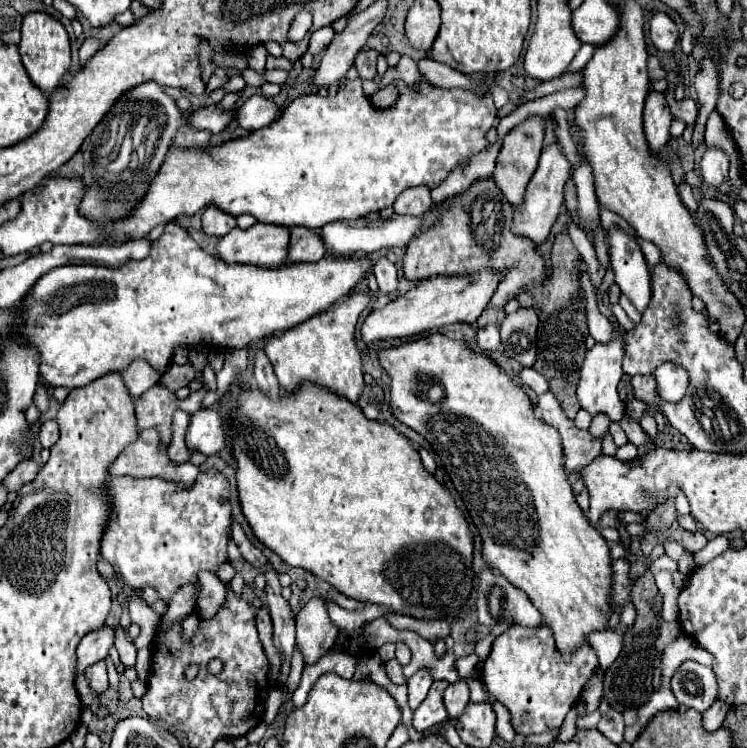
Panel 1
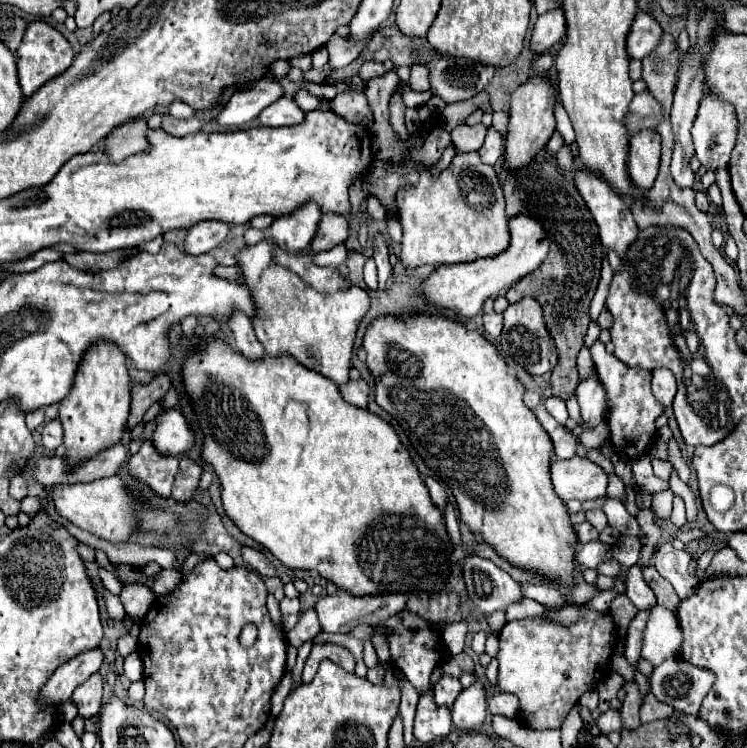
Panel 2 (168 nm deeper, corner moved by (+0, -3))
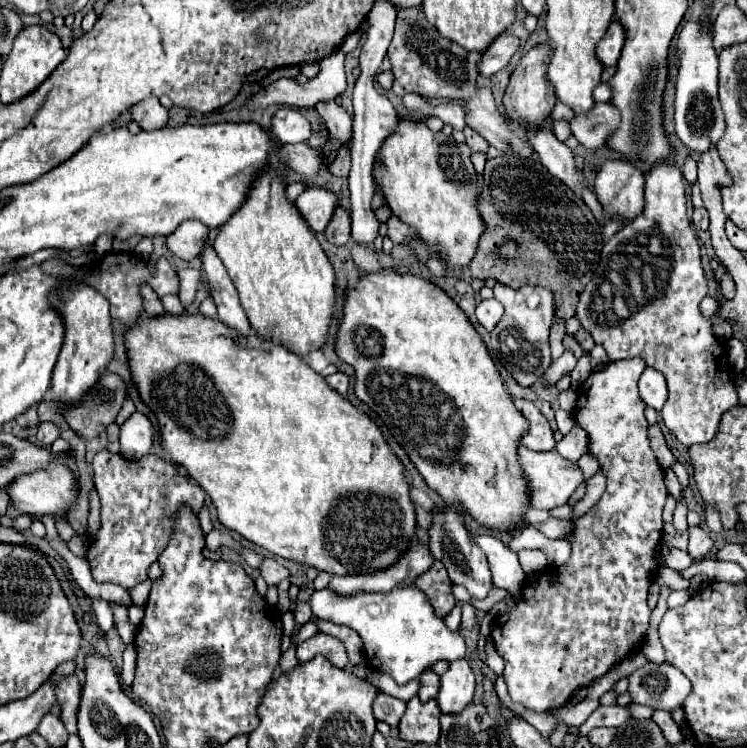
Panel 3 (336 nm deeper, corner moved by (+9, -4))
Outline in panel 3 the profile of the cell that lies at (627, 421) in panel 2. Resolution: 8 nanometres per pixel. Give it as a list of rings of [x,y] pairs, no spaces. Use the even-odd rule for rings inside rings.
[[[628,358],[628,360],[616,360],[616,362],[610,362],[606,368],[598,370],[598,372],[592,372],[588,376],[586,382],[582,382],[580,390],[578,390],[578,406],[576,406],[576,412],[574,412],[574,418],[576,418],[576,424],[582,426],[586,432],[588,432],[588,438],[590,438],[590,452],[598,458],[600,462],[600,468],[602,472],[606,474],[608,478],[608,486],[606,486],[606,492],[602,494],[602,498],[598,500],[598,504],[588,512],[584,514],[582,518],[574,520],[574,530],[566,536],[570,542],[572,542],[572,556],[568,558],[568,562],[564,562],[560,568],[558,568],[558,576],[548,576],[548,574],[534,574],[534,576],[528,576],[522,584],[522,596],[524,596],[524,602],[518,604],[518,608],[506,616],[502,616],[494,628],[492,628],[492,642],[496,646],[496,652],[502,656],[504,660],[504,672],[502,672],[502,678],[508,686],[508,696],[512,702],[518,702],[518,704],[524,704],[528,710],[532,712],[548,712],[548,710],[554,710],[554,708],[560,708],[564,706],[578,688],[590,684],[592,680],[596,680],[598,676],[604,676],[616,662],[624,660],[634,648],[638,648],[646,636],[646,630],[648,630],[648,618],[650,618],[650,608],[646,604],[646,598],[648,598],[648,586],[650,586],[650,578],[656,570],[656,560],[654,560],[654,550],[660,542],[660,534],[662,534],[662,508],[664,508],[664,502],[666,502],[666,486],[664,486],[664,472],[662,468],[658,466],[658,460],[650,448],[650,440],[648,440],[648,422],[646,422],[646,416],[644,416],[644,410],[646,410],[646,404],[644,400],[640,398],[638,394],[638,378],[640,374],[644,372],[646,364],[642,362],[642,358]]]

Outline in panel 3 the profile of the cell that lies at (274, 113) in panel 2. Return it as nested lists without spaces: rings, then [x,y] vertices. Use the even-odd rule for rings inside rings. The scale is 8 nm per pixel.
[[[282,106],[272,116],[272,132],[282,144],[298,144],[310,138],[312,126],[298,110]]]

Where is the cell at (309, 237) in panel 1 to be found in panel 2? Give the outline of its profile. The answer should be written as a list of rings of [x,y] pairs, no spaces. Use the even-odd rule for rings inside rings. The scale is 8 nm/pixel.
[[[331,213],[331,217],[323,217],[319,223],[319,231],[315,235],[315,239],[311,241],[311,251],[321,253],[321,251],[329,251],[341,243],[345,243],[349,237],[349,225],[347,225],[347,217],[335,217]]]

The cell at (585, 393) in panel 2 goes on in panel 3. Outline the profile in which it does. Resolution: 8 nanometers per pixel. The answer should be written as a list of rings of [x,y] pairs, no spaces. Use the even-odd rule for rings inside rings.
[[[574,426],[556,446],[556,450],[560,452],[562,458],[576,462],[580,456],[584,456],[588,452],[588,434],[580,428]]]

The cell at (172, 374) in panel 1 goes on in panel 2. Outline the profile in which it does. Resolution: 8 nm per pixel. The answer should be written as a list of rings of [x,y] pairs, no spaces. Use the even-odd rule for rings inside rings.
[[[157,375],[153,377],[149,383],[133,383],[131,385],[131,409],[129,409],[129,419],[127,419],[127,429],[133,429],[143,413],[157,403],[167,391],[169,391],[171,383],[165,375]]]

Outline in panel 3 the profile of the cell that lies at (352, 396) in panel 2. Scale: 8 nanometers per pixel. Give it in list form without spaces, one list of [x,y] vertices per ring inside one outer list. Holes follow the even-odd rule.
[[[336,372],[336,374],[332,374],[332,376],[326,376],[326,382],[328,382],[338,394],[342,394],[342,396],[348,394],[348,376],[346,376],[344,372]]]

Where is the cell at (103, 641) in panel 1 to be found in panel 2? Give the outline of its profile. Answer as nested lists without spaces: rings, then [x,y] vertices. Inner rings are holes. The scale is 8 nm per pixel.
[[[91,649],[81,653],[79,657],[73,657],[71,661],[63,663],[55,673],[47,679],[47,685],[43,685],[43,691],[39,691],[39,705],[61,705],[71,699],[77,685],[87,681],[95,671],[99,671],[103,663],[101,649]]]

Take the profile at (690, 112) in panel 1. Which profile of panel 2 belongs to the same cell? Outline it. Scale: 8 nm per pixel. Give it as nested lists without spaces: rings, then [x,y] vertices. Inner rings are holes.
[[[649,91],[637,93],[627,111],[627,133],[635,135],[639,129],[655,129],[661,121],[661,105]]]

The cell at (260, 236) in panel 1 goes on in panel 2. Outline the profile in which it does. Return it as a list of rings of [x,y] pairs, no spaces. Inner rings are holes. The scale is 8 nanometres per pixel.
[[[311,201],[311,205],[303,205],[299,213],[291,213],[291,217],[279,217],[265,231],[249,229],[243,239],[245,245],[255,245],[255,241],[259,243],[263,237],[269,237],[285,251],[291,253],[305,251],[311,243],[311,237],[315,237],[315,229],[319,227],[319,221],[321,221],[319,207],[315,205],[315,201]]]

